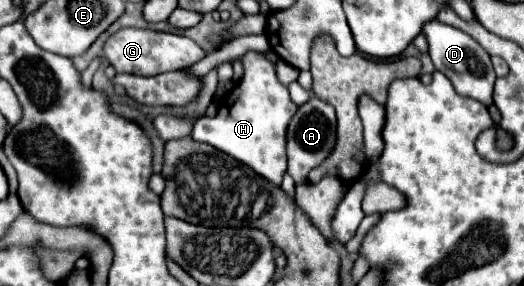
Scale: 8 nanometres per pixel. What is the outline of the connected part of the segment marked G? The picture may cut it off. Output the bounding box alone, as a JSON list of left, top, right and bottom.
[104,28,206,76]

